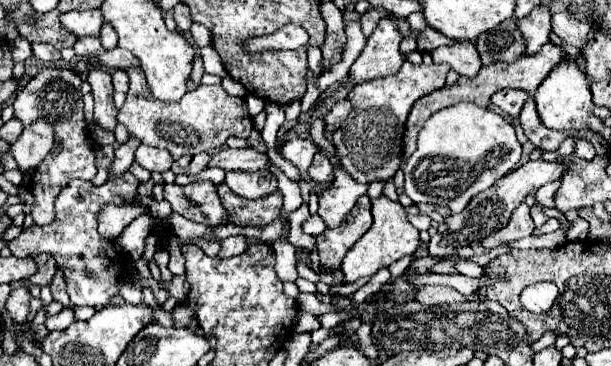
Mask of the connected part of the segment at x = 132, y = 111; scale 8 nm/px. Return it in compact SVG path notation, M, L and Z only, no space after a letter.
M141 68L129 70L129 92L123 108L117 114L117 122L121 122L129 134L143 144L169 150L175 160L199 152L213 152L221 148L229 136L249 138L253 130L253 122L245 110L245 100L229 96L221 84L197 86L195 90L189 90L179 102L169 104L155 100Z

